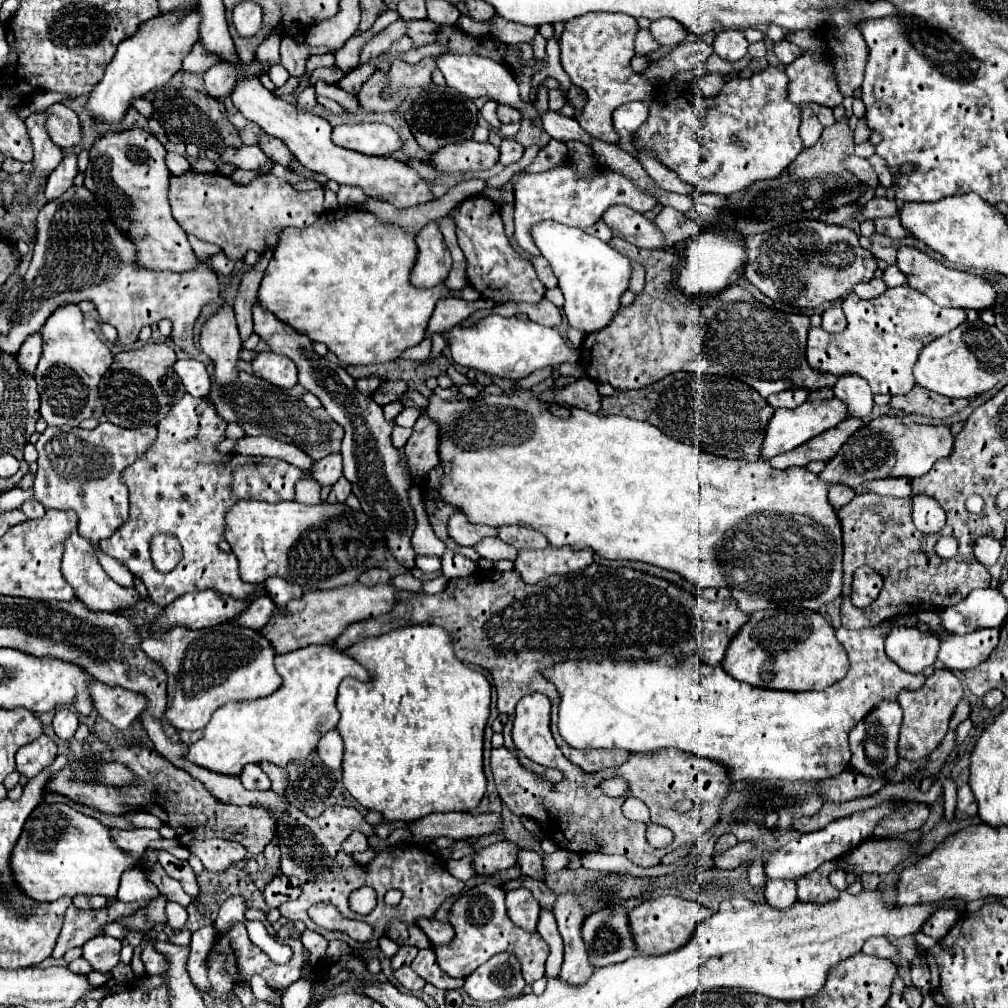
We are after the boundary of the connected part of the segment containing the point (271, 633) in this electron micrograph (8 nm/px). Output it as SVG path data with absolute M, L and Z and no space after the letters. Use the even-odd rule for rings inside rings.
M353 582L349 586L339 586L335 590L307 592L299 600L291 600L283 608L275 606L269 624L263 626L259 632L263 634L263 638L269 640L271 648L277 654L287 654L291 650L299 650L309 644L333 644L333 640L349 624L391 612L395 606L395 592L397 590L391 584L369 588L359 582Z

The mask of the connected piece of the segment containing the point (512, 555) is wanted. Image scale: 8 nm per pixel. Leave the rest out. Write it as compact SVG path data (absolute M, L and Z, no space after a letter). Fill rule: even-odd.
M483 538L473 548L475 548L475 552L481 558L487 558L491 562L497 562L497 560L515 560L517 558L517 550L513 546L507 546L499 538Z

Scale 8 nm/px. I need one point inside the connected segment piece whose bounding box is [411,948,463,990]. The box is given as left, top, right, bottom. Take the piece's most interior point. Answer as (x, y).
(425, 964)

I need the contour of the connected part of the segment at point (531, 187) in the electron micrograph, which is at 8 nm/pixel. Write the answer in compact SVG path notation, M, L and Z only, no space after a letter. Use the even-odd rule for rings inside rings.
M569 160L563 166L557 166L555 170L549 170L549 172L513 174L511 180L515 186L515 234L513 234L513 238L515 238L517 246L523 248L531 256L541 255L529 234L531 226L535 222L555 220L555 222L561 222L567 226L593 226L603 216L603 212L613 204L629 206L635 212L653 210L653 206L657 204L655 198L637 190L637 186L629 178L601 168L601 170L595 170L595 176L591 180L585 180L575 172L573 164L569 164Z

